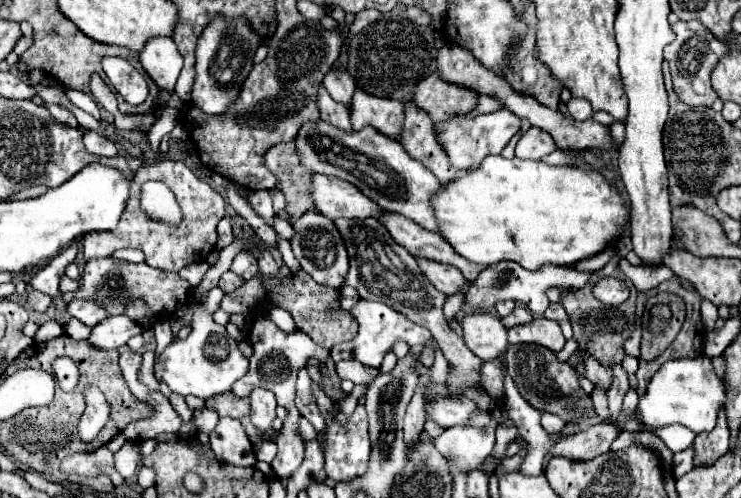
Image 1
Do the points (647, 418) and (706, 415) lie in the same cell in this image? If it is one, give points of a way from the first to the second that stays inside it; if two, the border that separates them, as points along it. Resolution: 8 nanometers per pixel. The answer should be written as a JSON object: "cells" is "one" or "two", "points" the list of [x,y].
{"cells":"one","points":[[674,398]]}

